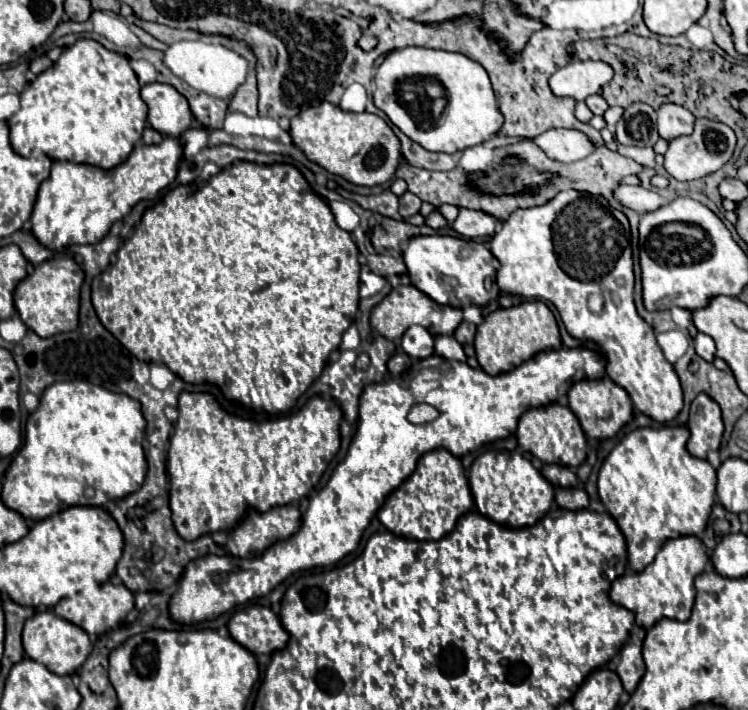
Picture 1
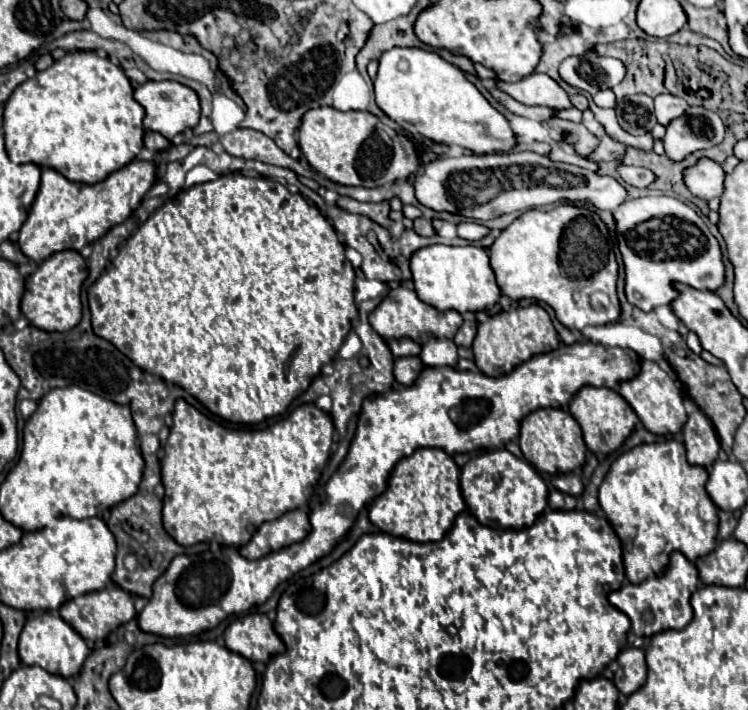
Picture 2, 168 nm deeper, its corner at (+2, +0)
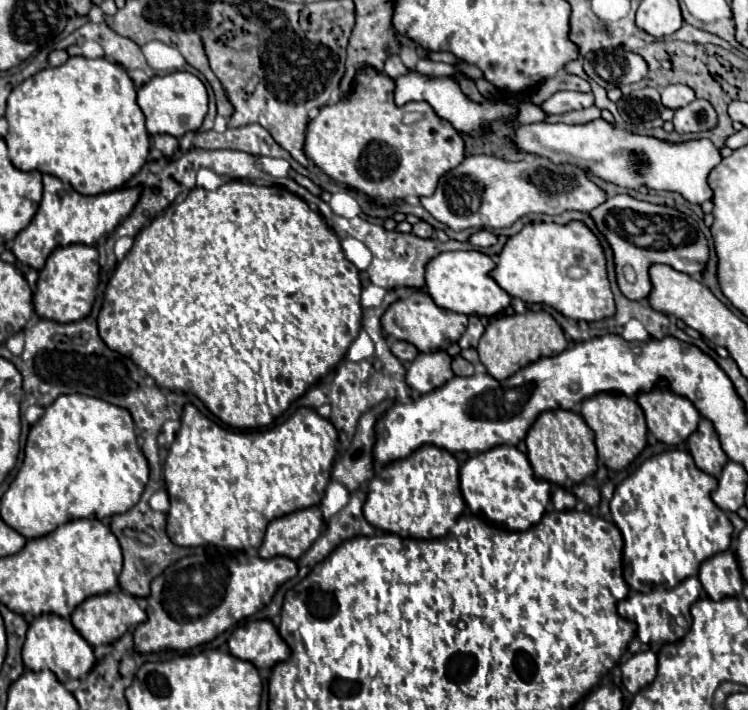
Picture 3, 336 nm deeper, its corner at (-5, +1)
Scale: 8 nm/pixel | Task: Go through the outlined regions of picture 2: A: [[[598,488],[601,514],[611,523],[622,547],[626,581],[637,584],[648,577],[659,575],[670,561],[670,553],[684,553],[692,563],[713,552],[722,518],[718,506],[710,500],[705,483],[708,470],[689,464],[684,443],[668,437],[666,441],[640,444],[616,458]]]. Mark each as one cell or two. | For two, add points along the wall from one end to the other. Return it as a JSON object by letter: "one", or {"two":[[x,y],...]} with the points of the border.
{"A":"one"}

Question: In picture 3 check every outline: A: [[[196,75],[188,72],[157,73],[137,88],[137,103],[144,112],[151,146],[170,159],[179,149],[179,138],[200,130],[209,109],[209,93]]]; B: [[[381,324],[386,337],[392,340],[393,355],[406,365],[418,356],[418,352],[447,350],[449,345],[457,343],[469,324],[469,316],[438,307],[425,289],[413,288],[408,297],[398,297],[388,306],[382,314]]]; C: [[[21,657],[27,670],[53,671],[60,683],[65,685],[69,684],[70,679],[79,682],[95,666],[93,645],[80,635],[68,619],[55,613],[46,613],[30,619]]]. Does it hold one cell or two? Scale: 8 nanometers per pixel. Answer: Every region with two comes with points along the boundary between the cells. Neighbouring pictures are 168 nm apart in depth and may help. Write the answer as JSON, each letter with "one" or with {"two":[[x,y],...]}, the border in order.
{"A":{"two":[[150,135],[167,133],[178,138]]},"B":{"two":[[392,340],[399,339],[410,342],[418,351]]},"C":"one"}

